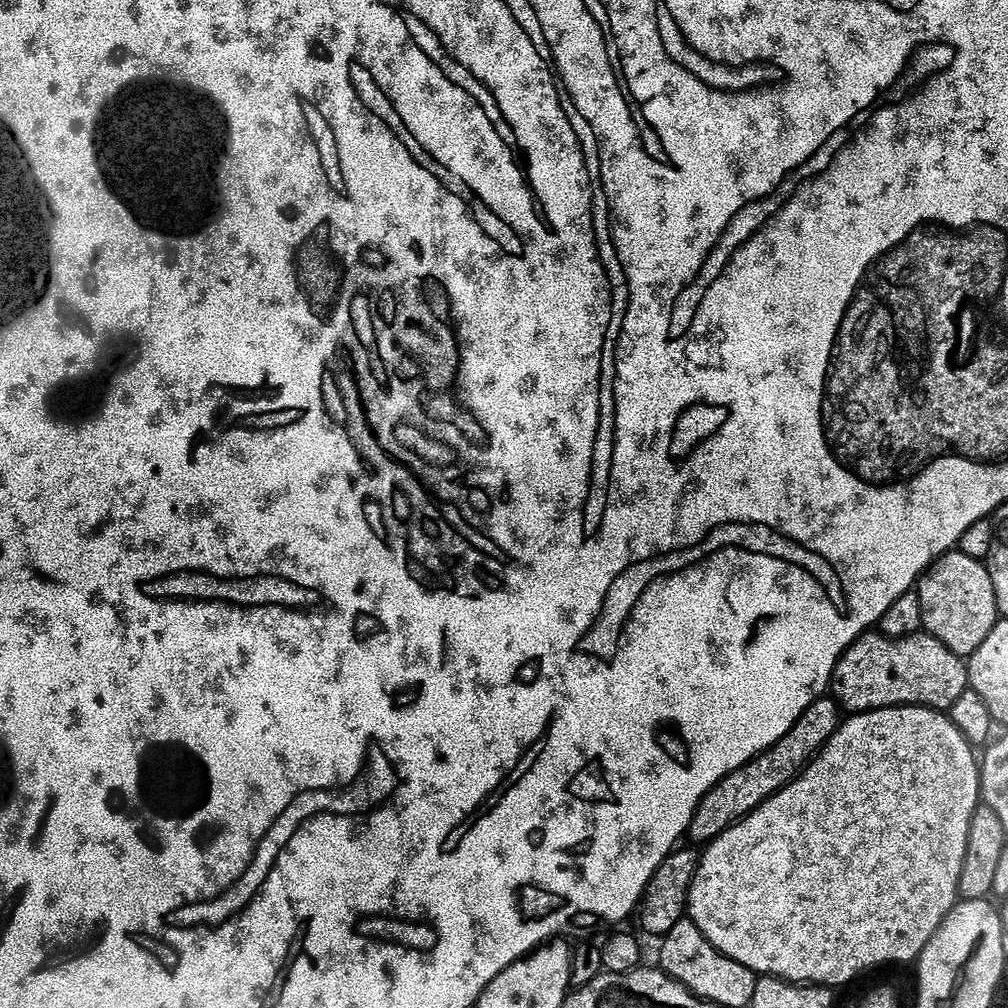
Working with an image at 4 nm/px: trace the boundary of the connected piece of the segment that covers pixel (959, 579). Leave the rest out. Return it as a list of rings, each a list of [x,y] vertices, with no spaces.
[[[959,550],[950,551],[944,556],[938,557],[929,566],[927,572],[920,577],[918,591],[922,602],[923,631],[938,642],[942,642],[942,646],[949,648],[956,656],[961,658],[973,656],[978,650],[978,646],[982,646],[982,642],[986,642],[986,638],[990,638],[990,630],[994,630],[994,626],[998,622],[998,609],[994,582],[990,578],[985,561],[970,558]]]

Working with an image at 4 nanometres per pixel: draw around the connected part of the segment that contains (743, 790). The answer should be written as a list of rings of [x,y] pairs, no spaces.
[[[821,698],[814,701],[802,714],[802,718],[785,734],[775,746],[762,756],[756,756],[748,764],[734,770],[715,788],[711,788],[702,798],[692,819],[687,835],[692,836],[693,845],[707,846],[720,837],[737,820],[749,816],[760,804],[765,804],[775,792],[781,792],[791,784],[806,765],[823,748],[824,743],[833,736],[842,723],[842,712],[835,699]]]

